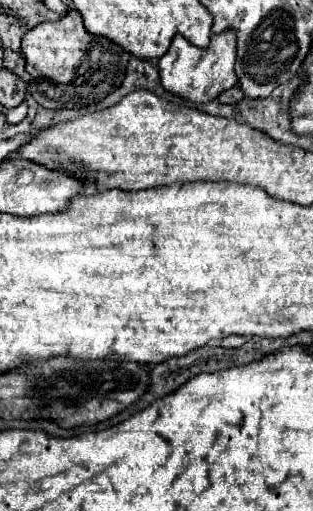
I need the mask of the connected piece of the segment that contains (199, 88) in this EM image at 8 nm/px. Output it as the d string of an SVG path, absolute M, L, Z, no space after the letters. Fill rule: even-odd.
M233 30L213 36L207 48L197 48L191 42L187 42L183 36L175 36L169 52L159 60L161 86L167 92L183 100L189 100L193 104L205 104L215 100L221 92L237 84L237 76L233 70L235 48L237 48L237 38L233 36Z

